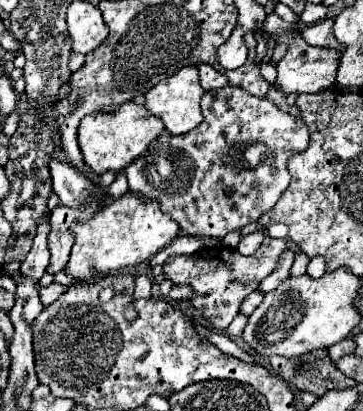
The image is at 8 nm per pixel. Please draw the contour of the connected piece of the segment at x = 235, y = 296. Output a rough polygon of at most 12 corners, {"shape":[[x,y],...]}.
{"shape":[[266,235],[244,257],[216,245],[170,255],[164,279],[218,331],[288,249]]}

